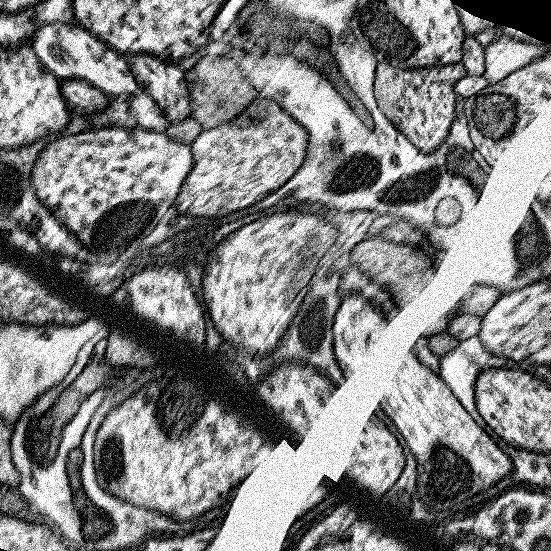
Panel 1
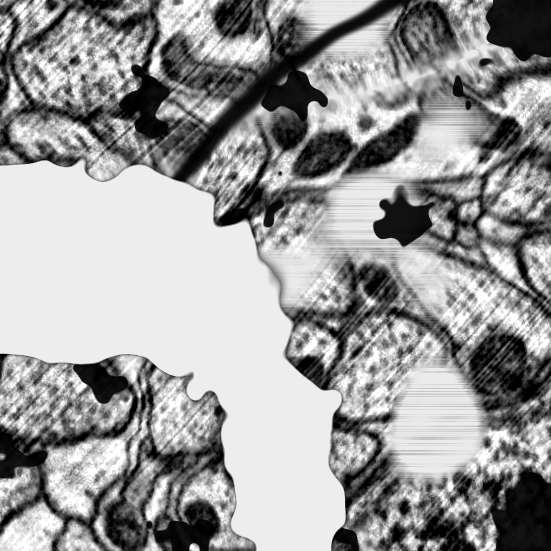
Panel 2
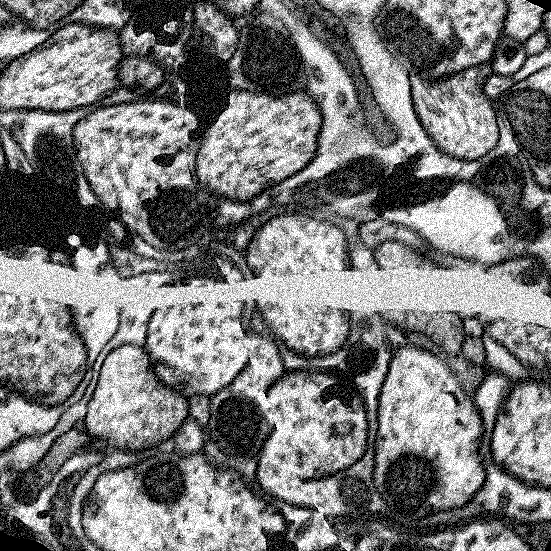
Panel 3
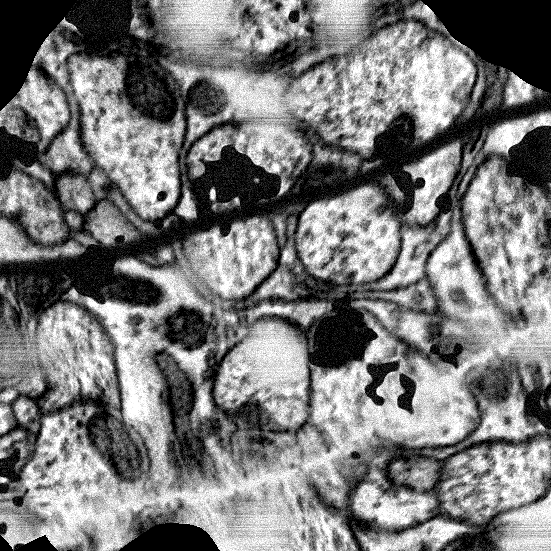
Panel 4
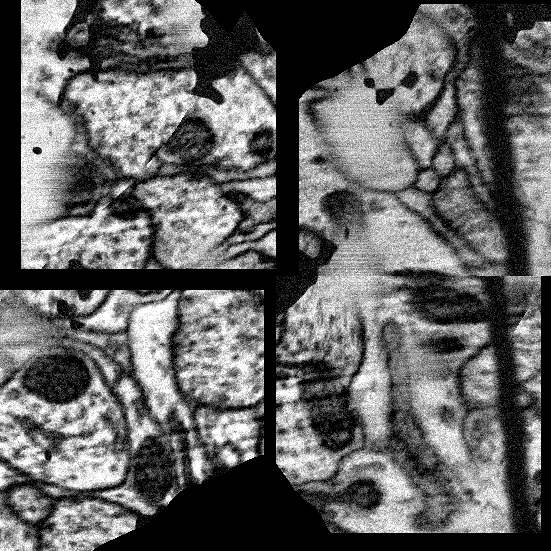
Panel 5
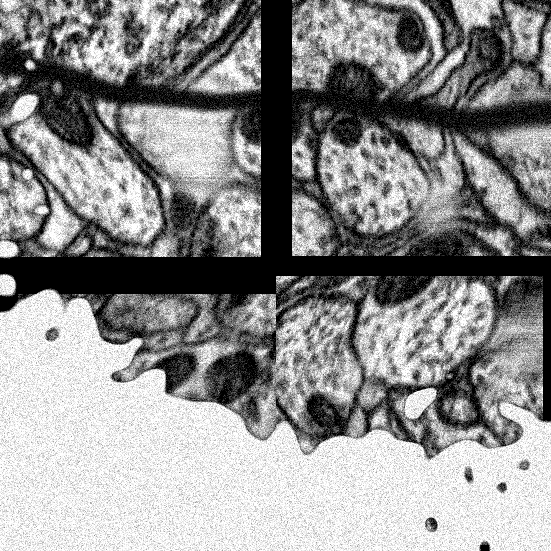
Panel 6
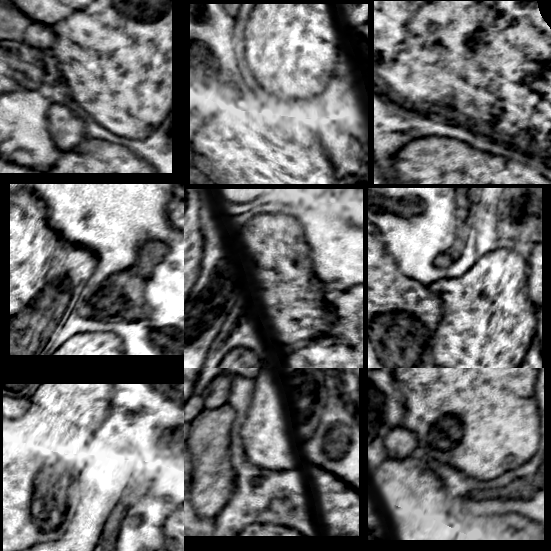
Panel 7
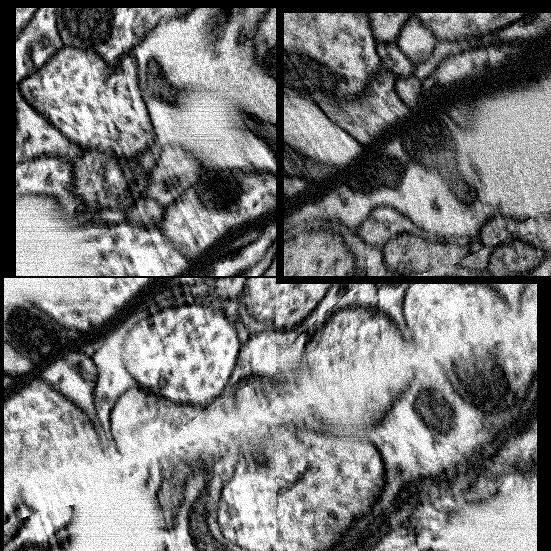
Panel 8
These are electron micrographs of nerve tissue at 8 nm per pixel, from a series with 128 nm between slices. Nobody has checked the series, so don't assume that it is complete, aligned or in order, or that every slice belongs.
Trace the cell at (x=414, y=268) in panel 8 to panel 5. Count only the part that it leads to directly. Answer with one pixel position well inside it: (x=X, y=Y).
(x=487, y=236)

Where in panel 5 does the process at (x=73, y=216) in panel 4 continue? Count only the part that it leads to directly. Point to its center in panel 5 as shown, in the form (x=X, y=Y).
(x=429, y=179)

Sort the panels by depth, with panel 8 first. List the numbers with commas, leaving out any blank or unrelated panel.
8, 4, 7, 3, 5, 2, 1, 6

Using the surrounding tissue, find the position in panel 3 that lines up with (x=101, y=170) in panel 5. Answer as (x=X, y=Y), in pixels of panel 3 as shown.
(x=220, y=448)

